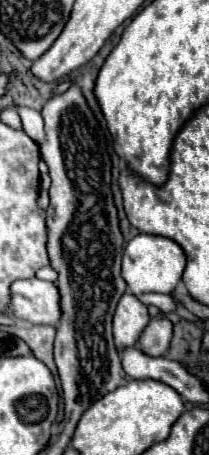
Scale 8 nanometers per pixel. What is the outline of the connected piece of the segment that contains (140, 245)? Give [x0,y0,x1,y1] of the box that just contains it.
[122,234,186,294]

